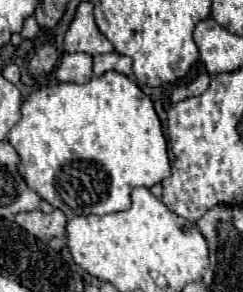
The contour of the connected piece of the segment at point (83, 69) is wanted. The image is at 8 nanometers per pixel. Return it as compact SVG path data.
M72 53L64 55L60 65L54 71L58 81L72 81L72 83L86 83L92 79L92 57L86 53Z

